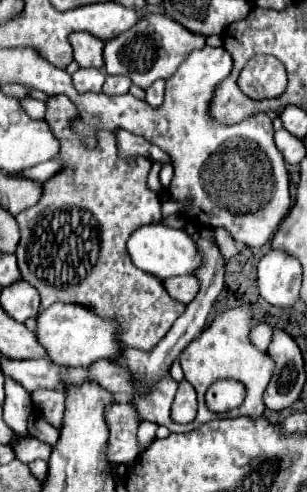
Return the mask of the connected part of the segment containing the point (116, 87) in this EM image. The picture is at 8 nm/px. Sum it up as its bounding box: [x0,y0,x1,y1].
[102,75,132,95]

